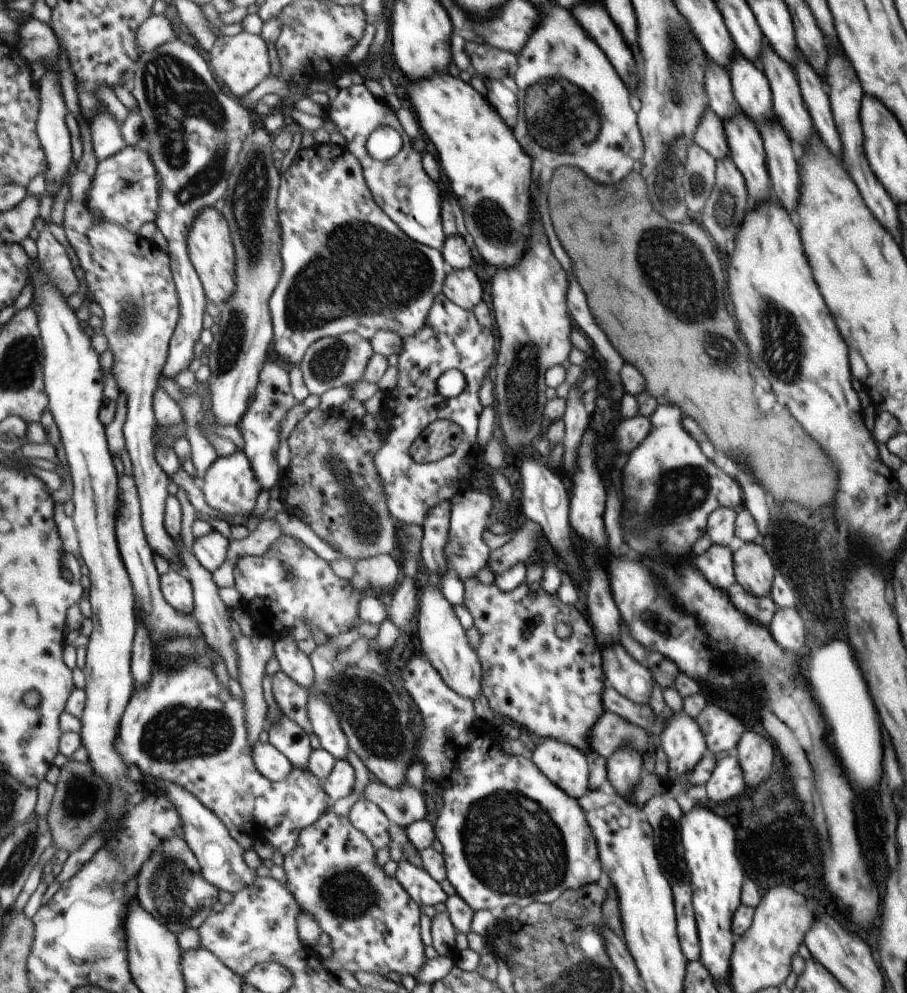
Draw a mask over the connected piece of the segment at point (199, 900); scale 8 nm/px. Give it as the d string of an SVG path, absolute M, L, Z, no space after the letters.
M177 836L151 855L138 876L142 907L177 936L184 930L203 926L219 902L219 889L203 876L201 869L197 855L183 837Z

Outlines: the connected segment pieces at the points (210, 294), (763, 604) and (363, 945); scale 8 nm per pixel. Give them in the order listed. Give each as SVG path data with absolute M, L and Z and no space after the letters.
M213 207L206 208L193 223L188 236L188 249L202 283L206 296L219 308L234 298L238 290L237 262L238 253L235 250L234 237L229 221Z
M733 583L727 590L731 602L743 611L750 619L759 620L759 624L769 624L771 616L777 610L776 604L770 596L758 597L753 593L749 594L739 584Z
M329 809L321 818L300 834L300 839L291 854L283 856L288 884L285 885L298 900L301 908L309 911L330 938L332 955L325 960L327 970L349 972L376 972L385 977L389 972L397 974L419 974L425 964L423 944L419 938L419 906L401 888L395 878L389 878L375 862L375 850L369 838L348 817L337 816Z

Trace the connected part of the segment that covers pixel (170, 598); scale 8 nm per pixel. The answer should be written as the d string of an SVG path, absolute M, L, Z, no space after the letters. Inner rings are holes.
M170 569L168 573L160 576L162 593L172 607L181 612L193 614L194 588L191 581L181 572Z

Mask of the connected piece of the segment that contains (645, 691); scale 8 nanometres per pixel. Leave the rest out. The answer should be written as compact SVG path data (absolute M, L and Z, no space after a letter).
M617 641L602 648L601 659L607 686L612 686L621 696L628 698L635 704L648 704L653 680L651 673L644 665L637 663Z

